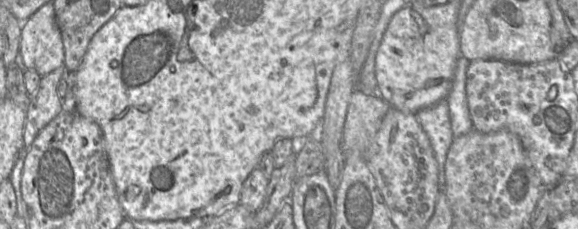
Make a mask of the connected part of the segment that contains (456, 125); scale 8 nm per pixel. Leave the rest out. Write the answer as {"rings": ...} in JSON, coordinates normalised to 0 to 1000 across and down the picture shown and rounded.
{"rings":[[[796,236],[782,380],[773,419],[780,559],[785,598],[794,598],[818,568],[806,402],[806,314],[813,271],[811,258]]]}

